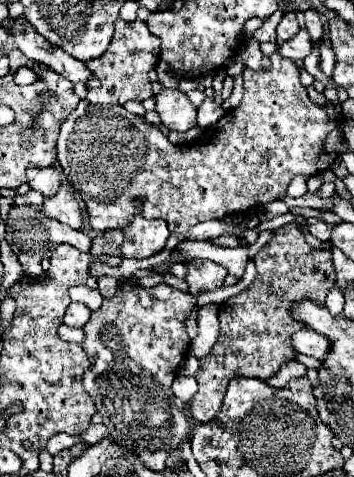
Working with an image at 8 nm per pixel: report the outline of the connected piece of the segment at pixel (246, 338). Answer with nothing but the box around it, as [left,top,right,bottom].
[189,222,335,422]

